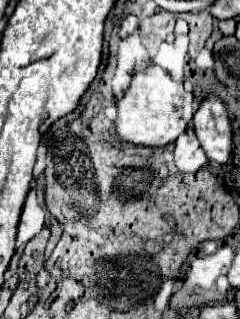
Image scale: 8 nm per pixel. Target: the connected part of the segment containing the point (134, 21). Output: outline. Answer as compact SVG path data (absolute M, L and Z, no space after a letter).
M126 16L124 20L122 20L122 26L120 26L120 38L128 38L128 36L132 36L136 30L138 30L138 26L140 26L140 22L138 22L138 18L136 16Z

